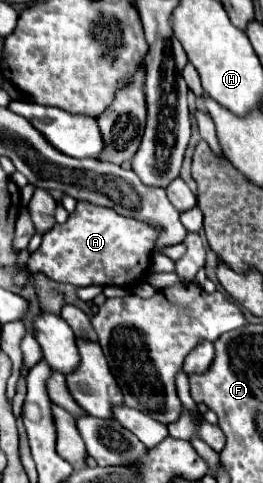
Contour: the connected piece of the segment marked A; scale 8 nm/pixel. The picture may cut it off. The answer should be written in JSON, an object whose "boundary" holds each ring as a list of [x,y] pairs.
{"boundary":[[[78,201],[68,221],[64,225],[54,225],[42,237],[40,249],[28,259],[28,269],[30,273],[42,271],[46,277],[58,283],[70,283],[76,287],[134,287],[144,281],[144,273],[150,269],[150,257],[156,239],[158,231],[150,225],[130,217],[120,217],[108,207]]]}

